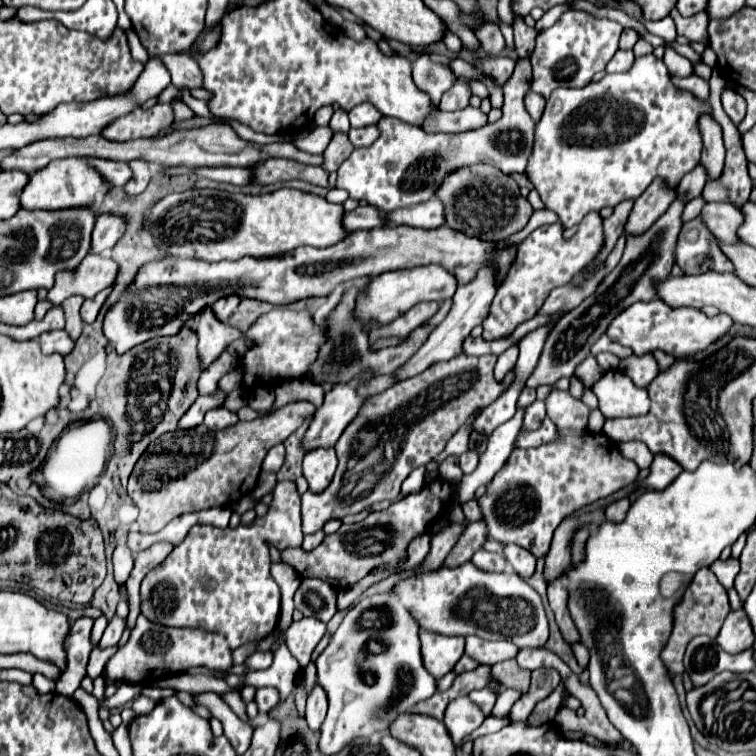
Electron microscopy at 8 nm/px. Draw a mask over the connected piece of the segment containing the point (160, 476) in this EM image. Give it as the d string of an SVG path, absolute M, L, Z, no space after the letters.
M292 402L266 418L236 422L224 430L214 432L200 424L190 430L174 430L160 436L158 442L140 456L128 480L128 496L140 508L138 530L156 534L184 512L232 506L238 500L238 488L240 498L250 494L258 484L262 460L268 450L282 444L314 410L310 402Z

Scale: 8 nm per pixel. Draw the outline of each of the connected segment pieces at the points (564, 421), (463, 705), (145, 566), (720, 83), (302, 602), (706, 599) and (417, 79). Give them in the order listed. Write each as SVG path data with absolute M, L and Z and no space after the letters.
M554 390L546 398L546 412L558 428L556 442L542 444L540 448L512 450L506 464L492 478L486 494L478 498L490 538L500 544L518 544L536 558L548 556L554 530L566 516L608 498L638 476L638 466L622 458L616 442L604 436L604 432L588 430L590 408L582 400L572 398L570 392Z
M456 698L452 704L448 704L446 708L446 716L444 716L444 724L454 740L454 744L460 744L460 740L464 736L468 736L472 730L476 730L482 722L484 722L484 714L482 710L468 698Z
M156 542L156 544L152 544L150 548L138 552L136 562L134 562L134 570L132 570L132 574L130 574L128 582L126 582L126 594L128 594L130 600L138 600L138 598L140 598L138 590L140 590L142 578L144 578L146 572L150 572L154 566L158 566L160 562L164 562L164 558L172 552L172 548L174 548L174 546L172 546L170 542Z
M714 66L714 68L712 68L712 76L710 76L710 98L708 98L708 100L710 100L710 106L712 106L712 110L714 110L714 118L716 118L716 122L718 122L720 128L722 128L724 148L726 148L726 164L724 164L722 176L720 176L718 180L708 182L708 184L704 186L702 198L704 198L706 202L730 202L730 204L734 204L736 208L740 208L740 206L748 200L748 196L750 196L752 178L748 176L748 160L746 160L744 148L742 148L742 144L740 144L740 132L738 132L738 128L734 126L734 122L728 118L728 114L724 112L722 102L720 102L720 94L722 94L722 90L724 90L724 84L726 84L726 78L724 78L724 76L720 74L720 70Z
M302 578L294 596L294 604L304 616L316 618L324 624L338 612L336 590L328 582L316 578Z
M700 568L700 572L696 572L696 576L686 586L682 600L674 608L672 632L670 632L670 638L664 644L662 654L660 654L660 658L668 666L668 670L672 670L674 674L680 674L682 656L684 656L684 648L688 646L688 642L698 634L706 634L706 636L716 638L728 612L730 612L730 604L728 604L728 594L726 594L724 586L716 580L716 576L708 568Z
M418 50L418 56L412 60L412 80L422 92L428 92L432 98L432 106L436 106L442 94L454 84L456 76L444 64L432 62L428 50Z

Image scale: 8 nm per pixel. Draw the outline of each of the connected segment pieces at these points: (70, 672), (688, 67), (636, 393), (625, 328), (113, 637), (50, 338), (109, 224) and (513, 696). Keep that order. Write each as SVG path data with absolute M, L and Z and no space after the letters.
M78 618L68 632L68 640L64 642L66 650L66 670L62 672L60 680L56 682L56 692L62 696L72 696L74 690L80 686L82 678L86 676L86 664L90 650L94 648L90 642L90 630L94 620L92 618Z
M666 46L664 62L666 62L666 66L668 66L668 70L670 70L670 74L672 74L672 76L686 78L686 76L690 76L690 74L694 72L694 68L692 68L692 62L690 62L688 58L680 56L678 52L674 52L670 46Z
M620 370L606 372L594 386L592 392L600 402L600 412L606 418L640 416L650 410L650 398L646 388L636 388L628 376Z
M650 300L650 302L640 302L640 304L632 304L628 310L620 312L620 316L616 316L612 320L612 324L608 326L606 334L622 344L622 346L630 346L634 350L636 356L654 352L656 348L672 354L674 358L688 358L698 350L704 350L708 344L716 342L720 336L724 336L728 332L728 328L732 326L732 320L724 314L716 316L716 318L708 318L702 310L696 308L668 308L664 302Z
M114 616L114 618L108 622L108 626L106 626L106 630L104 630L104 636L102 636L102 640L100 640L98 646L100 646L100 648L106 648L106 646L118 644L122 632L124 632L124 620L122 620L120 616Z
M52 330L52 332L44 332L38 338L44 354L70 354L74 350L74 340L70 338L70 334L66 330Z
M102 214L96 220L94 232L92 232L92 244L90 244L90 252L92 254L100 254L110 250L118 238L124 234L126 230L126 222L120 216L112 216L112 214Z
M504 688L502 694L498 696L498 702L496 702L492 714L494 714L494 716L504 716L504 714L508 714L508 710L512 708L512 704L514 704L520 696L522 696L520 690L516 690L516 688Z

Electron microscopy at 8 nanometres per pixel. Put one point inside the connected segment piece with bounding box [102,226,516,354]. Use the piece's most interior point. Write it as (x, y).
(165, 293)

